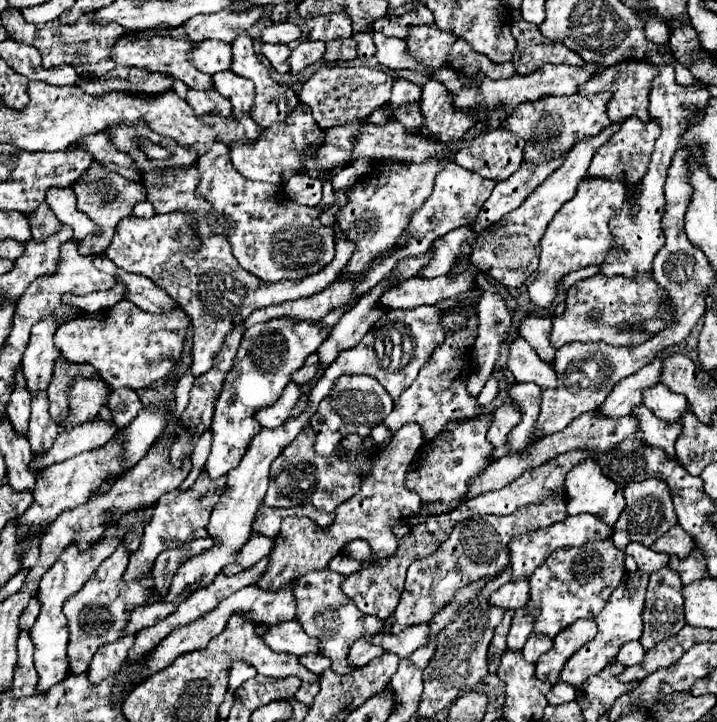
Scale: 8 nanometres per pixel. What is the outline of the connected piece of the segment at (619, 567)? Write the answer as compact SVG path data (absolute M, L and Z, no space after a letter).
M612 539L590 541L576 549L560 549L552 553L552 557L548 557L548 561L530 577L530 601L526 607L540 607L534 631L556 637L578 619L594 619L604 609L624 573L624 551L616 549Z

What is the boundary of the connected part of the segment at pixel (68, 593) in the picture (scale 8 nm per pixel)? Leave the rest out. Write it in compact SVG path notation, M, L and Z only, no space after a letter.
M116 523L108 525L104 535L88 549L88 551L78 551L76 545L70 545L60 559L54 563L54 567L42 577L40 581L40 589L38 589L38 601L40 601L40 615L34 623L34 627L30 629L32 633L32 641L36 647L34 653L34 665L38 671L38 683L36 683L36 693L44 695L52 685L60 683L66 673L68 673L68 655L66 655L66 647L68 647L68 623L66 623L66 615L62 613L64 603L82 589L82 585L88 581L88 577L96 571L96 567L116 551L116 547L120 545L120 527Z

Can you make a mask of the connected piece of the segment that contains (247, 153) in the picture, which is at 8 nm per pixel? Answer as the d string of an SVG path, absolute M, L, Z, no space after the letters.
M298 105L292 111L292 117L288 117L286 123L276 123L262 131L260 141L256 145L250 145L250 149L244 149L244 145L232 145L230 157L238 173L252 181L266 181L282 187L292 175L302 171L302 159L304 153L312 147L320 147L324 143L324 131L316 131L318 125L312 121L312 115L308 111L308 105Z

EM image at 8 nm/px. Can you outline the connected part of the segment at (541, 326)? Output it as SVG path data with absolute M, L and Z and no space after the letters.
M528 313L518 327L520 337L526 339L536 349L536 353L548 363L552 363L552 357L554 357L554 349L548 341L550 329L552 329L550 317L540 317L536 313Z

